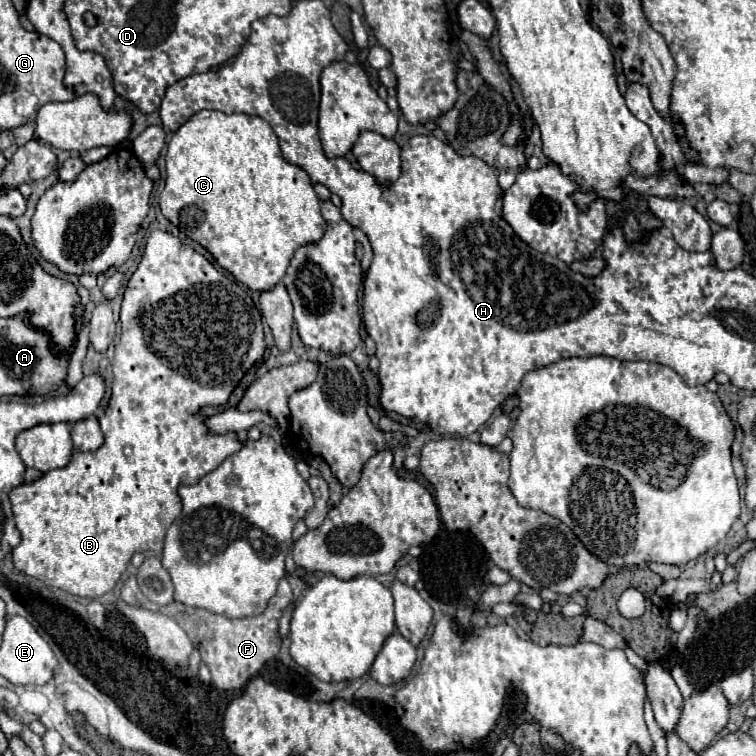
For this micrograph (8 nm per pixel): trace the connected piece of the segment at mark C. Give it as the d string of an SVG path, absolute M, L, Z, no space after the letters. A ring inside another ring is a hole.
M198 111L196 115L192 115L172 135L172 139L168 143L168 155L166 155L166 187L164 187L162 195L160 195L160 209L162 209L164 217L170 223L174 223L186 237L190 237L192 241L196 241L198 245L202 245L214 257L214 261L222 269L226 269L228 273L232 273L236 277L236 281L244 283L248 289L258 291L258 293L264 293L264 291L276 287L276 283L280 283L282 277L286 275L286 267L288 267L294 251L298 247L308 245L308 243L320 241L322 235L324 235L324 231L326 231L326 221L320 215L320 199L318 199L318 195L312 189L310 177L300 167L290 165L282 157L282 151L280 151L280 145L278 145L278 137L276 137L276 133L272 131L272 127L264 119L252 117L252 115L240 115L240 113L226 115L222 111Z

